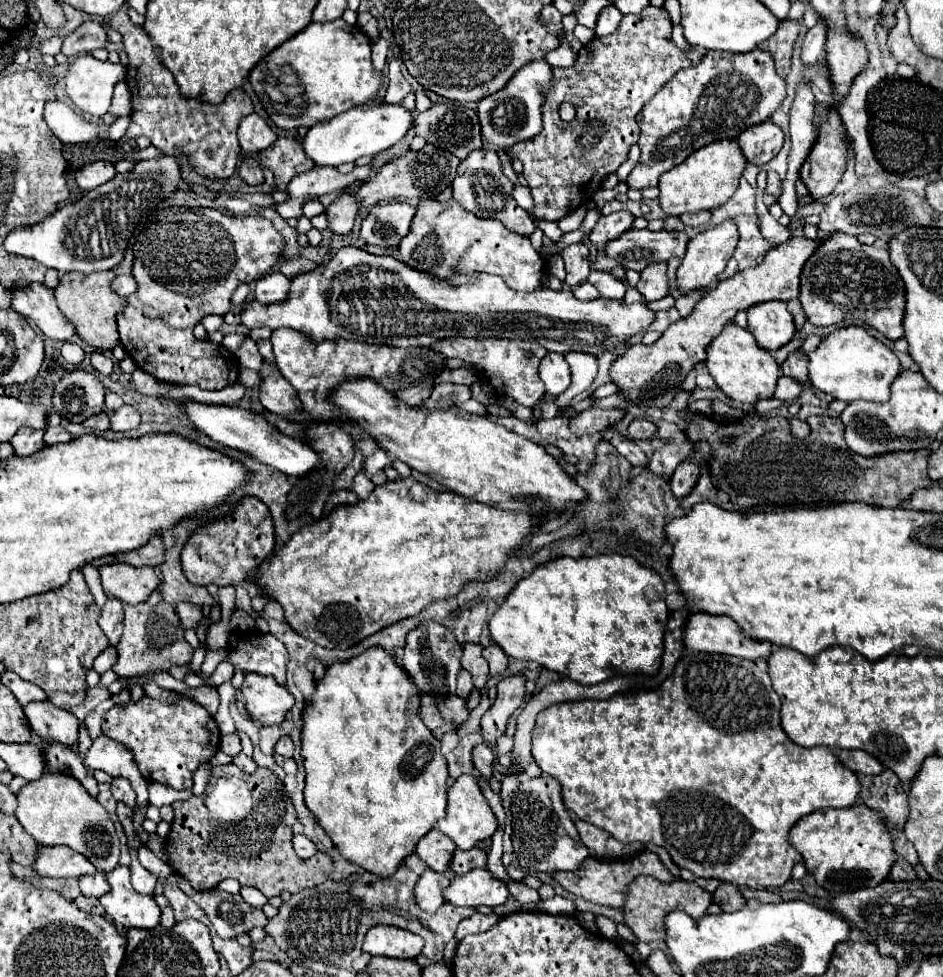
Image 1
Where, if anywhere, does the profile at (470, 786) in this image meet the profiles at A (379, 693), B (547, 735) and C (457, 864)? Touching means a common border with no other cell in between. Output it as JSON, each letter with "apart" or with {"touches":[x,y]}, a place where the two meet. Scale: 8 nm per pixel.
{"A":{"touches":[446,805]},"B":"apart","C":{"touches":[465,849]}}

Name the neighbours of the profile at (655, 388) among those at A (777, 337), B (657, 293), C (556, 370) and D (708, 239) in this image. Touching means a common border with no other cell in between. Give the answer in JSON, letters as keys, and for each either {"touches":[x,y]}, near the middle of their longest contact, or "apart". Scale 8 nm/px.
{"A":{"touches":[766,300]},"B":"apart","C":"apart","D":{"touches":[710,287]}}

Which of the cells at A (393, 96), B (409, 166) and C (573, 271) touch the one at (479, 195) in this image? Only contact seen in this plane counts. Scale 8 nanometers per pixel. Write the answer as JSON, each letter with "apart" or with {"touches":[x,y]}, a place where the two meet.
{"A":"apart","B":{"touches":[455,173]},"C":"apart"}

